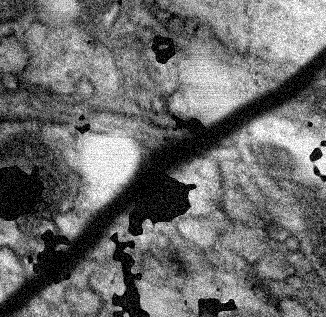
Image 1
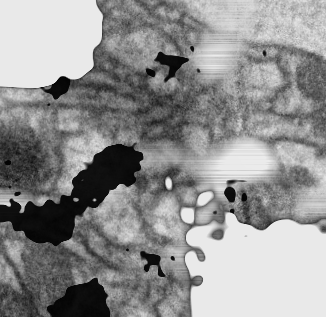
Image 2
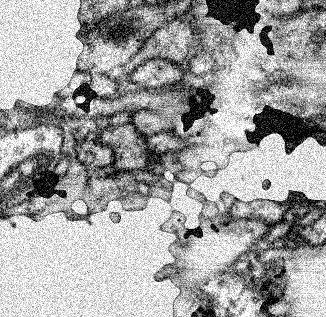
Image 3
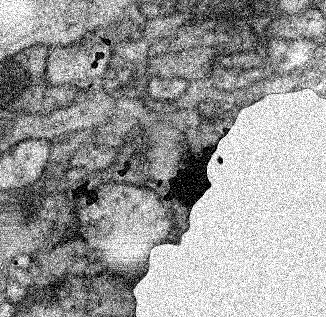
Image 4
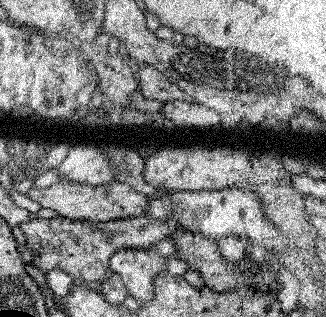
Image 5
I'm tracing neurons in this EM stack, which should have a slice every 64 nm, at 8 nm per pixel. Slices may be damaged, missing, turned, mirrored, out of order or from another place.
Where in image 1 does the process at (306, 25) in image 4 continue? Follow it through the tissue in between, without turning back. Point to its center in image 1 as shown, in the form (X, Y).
(6, 54)

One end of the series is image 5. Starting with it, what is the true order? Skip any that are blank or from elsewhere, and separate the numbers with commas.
5, 3, 1, 2, 4

